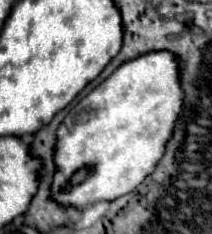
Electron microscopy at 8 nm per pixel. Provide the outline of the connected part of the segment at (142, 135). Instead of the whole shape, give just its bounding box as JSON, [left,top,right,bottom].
[49,51,181,211]

